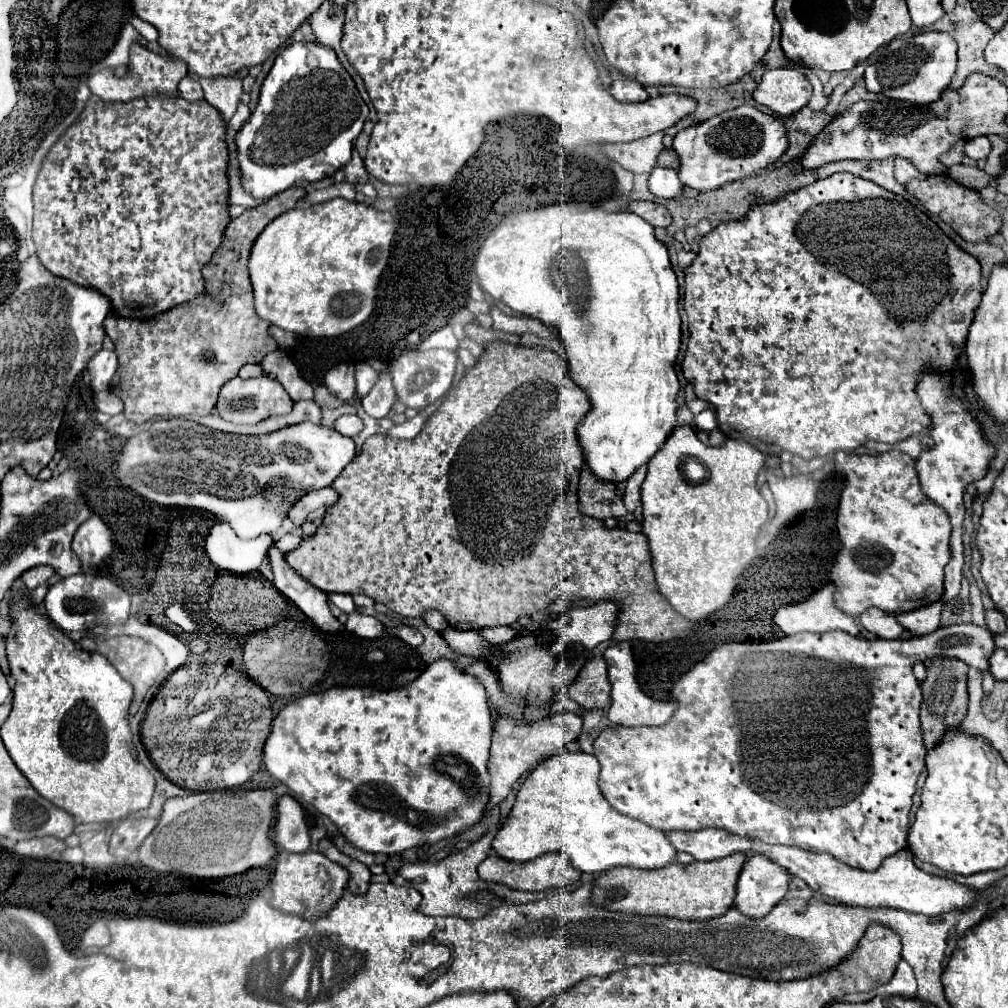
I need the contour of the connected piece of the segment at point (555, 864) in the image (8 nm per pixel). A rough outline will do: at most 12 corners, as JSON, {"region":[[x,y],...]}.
{"region":[[559,852],[515,864],[491,854],[479,878],[513,890],[573,886],[581,872]]}

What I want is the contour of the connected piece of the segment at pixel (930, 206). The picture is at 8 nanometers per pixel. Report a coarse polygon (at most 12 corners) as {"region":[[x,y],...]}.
{"region":[[947,174],[905,188],[965,242],[999,234],[1003,216]]}

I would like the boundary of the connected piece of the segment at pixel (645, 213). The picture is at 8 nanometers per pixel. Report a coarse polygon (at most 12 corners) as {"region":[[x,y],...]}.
{"region":[[631,202],[629,210],[655,228],[671,224],[661,204]]}

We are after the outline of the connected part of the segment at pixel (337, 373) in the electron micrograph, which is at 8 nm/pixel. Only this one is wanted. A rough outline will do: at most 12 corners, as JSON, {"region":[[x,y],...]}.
{"region":[[339,364],[323,382],[339,400],[355,396],[355,366]]}

